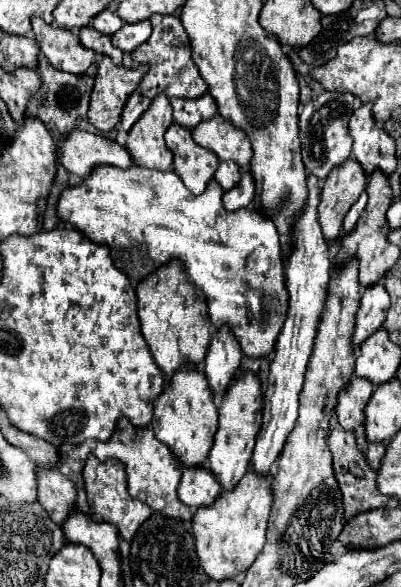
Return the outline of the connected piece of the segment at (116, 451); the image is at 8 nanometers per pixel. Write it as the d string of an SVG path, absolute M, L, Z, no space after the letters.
M120 418L112 438L106 442L98 442L92 454L98 460L116 458L124 464L128 476L128 492L132 498L138 498L140 502L148 504L156 512L162 512L164 516L190 520L188 506L184 506L176 496L176 486L180 484L182 466L176 462L172 452L160 440L156 440L152 428L136 428L126 418Z

